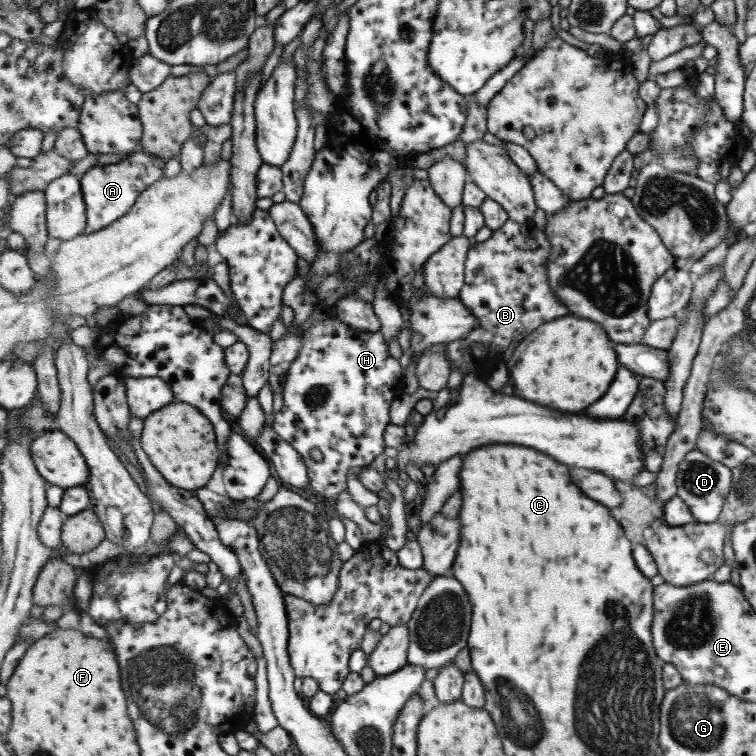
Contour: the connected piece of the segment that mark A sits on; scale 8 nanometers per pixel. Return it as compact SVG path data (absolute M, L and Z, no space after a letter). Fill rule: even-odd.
M145 150L137 151L113 164L95 165L80 177L87 205L88 221L86 232L91 234L107 228L125 216L137 202L139 196L147 191L154 182L161 181L165 174L165 161L162 157Z

